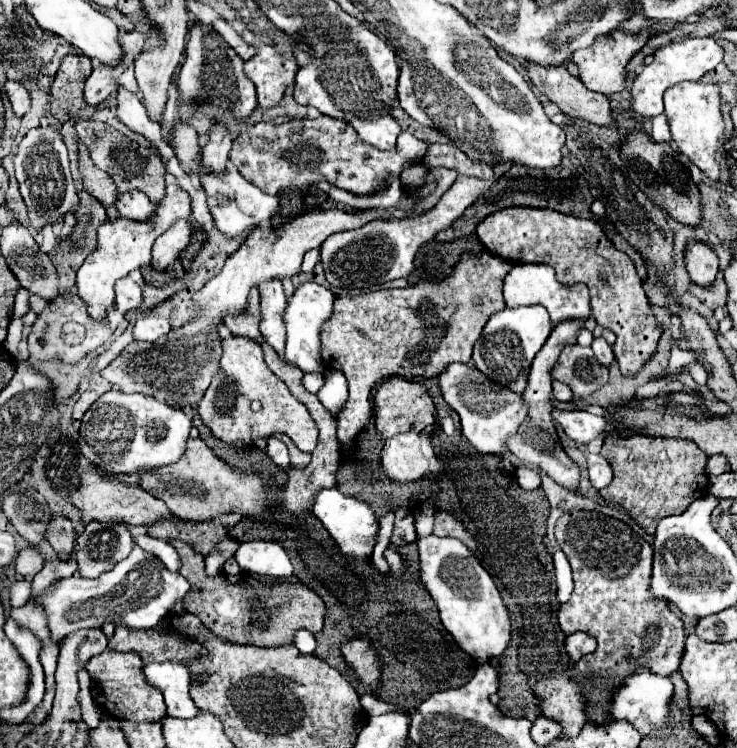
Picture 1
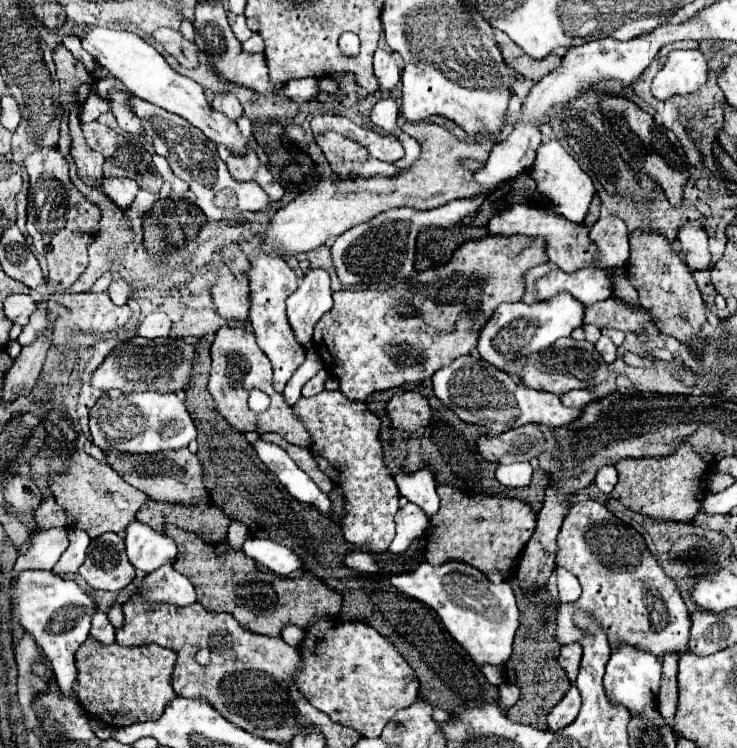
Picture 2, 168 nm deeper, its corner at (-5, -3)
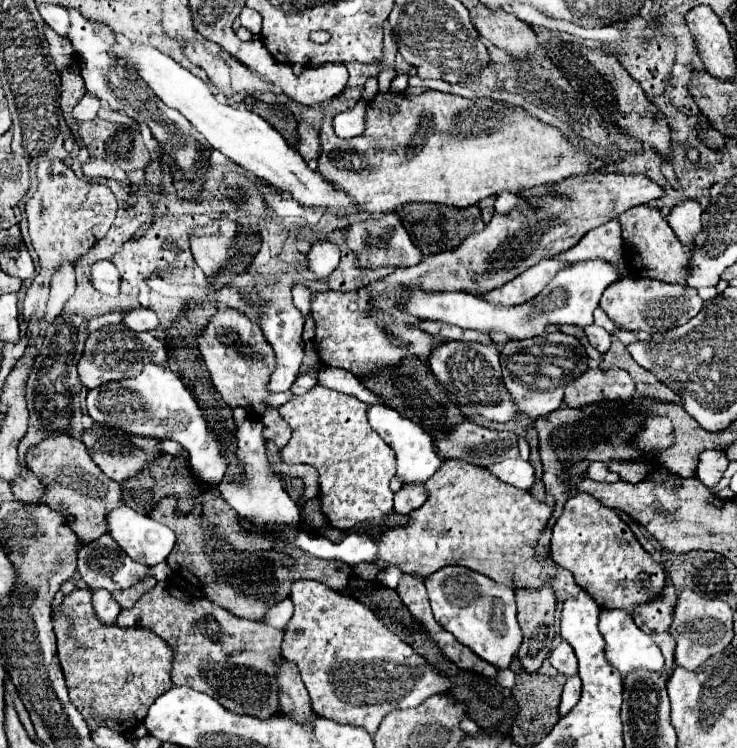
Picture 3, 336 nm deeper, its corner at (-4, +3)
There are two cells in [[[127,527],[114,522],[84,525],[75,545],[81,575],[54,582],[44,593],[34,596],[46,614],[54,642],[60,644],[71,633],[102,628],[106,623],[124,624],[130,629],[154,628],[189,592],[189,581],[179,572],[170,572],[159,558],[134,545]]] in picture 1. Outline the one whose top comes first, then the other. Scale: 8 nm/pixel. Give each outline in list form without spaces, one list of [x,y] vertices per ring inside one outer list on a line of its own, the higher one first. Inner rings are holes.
[[[90,522],[76,537],[76,562],[82,578],[94,579],[125,560],[134,541],[128,526],[114,522]]]
[[[133,545],[129,556],[110,572],[104,572],[94,579],[81,576],[63,578],[54,582],[44,593],[34,596],[34,600],[46,614],[52,640],[60,644],[71,633],[102,628],[106,623],[124,624],[130,629],[154,628],[189,590],[189,581],[184,576],[179,572],[170,572],[159,558]]]

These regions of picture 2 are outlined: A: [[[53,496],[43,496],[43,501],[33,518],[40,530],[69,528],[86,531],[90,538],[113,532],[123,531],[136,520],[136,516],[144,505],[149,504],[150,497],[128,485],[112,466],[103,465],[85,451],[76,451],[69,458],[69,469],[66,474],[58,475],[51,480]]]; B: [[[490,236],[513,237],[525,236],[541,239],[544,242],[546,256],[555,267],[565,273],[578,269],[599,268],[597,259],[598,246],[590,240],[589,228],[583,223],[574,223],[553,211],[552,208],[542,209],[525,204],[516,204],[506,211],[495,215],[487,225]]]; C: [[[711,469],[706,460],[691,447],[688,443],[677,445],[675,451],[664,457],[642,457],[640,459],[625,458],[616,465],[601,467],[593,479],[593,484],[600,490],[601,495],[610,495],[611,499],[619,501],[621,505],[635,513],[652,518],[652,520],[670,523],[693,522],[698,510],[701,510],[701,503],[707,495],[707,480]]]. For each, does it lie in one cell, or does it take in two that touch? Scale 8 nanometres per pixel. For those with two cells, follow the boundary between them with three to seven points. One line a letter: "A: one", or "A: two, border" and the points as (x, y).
A: two, border (53, 496), (65, 510), (69, 527)
B: one
C: two, border (613, 466), (617, 473), (617, 480), (610, 494)

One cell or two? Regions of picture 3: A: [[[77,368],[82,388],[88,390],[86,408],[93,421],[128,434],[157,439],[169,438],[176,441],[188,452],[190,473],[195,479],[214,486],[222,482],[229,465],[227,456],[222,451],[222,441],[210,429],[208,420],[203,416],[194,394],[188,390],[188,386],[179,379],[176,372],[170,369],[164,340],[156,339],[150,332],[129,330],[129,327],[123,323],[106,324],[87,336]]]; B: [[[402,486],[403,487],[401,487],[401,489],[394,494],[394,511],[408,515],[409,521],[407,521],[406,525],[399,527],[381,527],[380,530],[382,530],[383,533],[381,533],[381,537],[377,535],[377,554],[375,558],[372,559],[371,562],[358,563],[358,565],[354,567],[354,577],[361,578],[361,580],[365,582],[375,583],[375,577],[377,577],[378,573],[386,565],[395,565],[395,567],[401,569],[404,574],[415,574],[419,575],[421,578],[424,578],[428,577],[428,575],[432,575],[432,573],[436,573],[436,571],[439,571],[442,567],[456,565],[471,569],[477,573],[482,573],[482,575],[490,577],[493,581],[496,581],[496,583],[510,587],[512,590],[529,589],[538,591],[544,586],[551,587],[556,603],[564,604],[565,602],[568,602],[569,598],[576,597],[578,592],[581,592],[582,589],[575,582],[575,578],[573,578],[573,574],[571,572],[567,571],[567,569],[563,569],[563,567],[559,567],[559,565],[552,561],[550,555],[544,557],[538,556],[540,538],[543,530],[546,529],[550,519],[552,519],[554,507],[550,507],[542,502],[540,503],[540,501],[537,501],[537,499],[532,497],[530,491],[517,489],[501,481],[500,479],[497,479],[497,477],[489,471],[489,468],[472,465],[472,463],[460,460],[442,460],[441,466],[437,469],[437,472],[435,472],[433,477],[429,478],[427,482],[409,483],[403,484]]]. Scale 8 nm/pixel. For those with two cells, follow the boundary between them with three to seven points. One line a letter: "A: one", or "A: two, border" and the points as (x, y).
A: two, border (168, 365), (153, 362), (147, 363), (137, 374), (131, 377), (109, 380), (88, 390)
B: two, border (426, 482), (427, 498), (420, 506), (407, 514)

